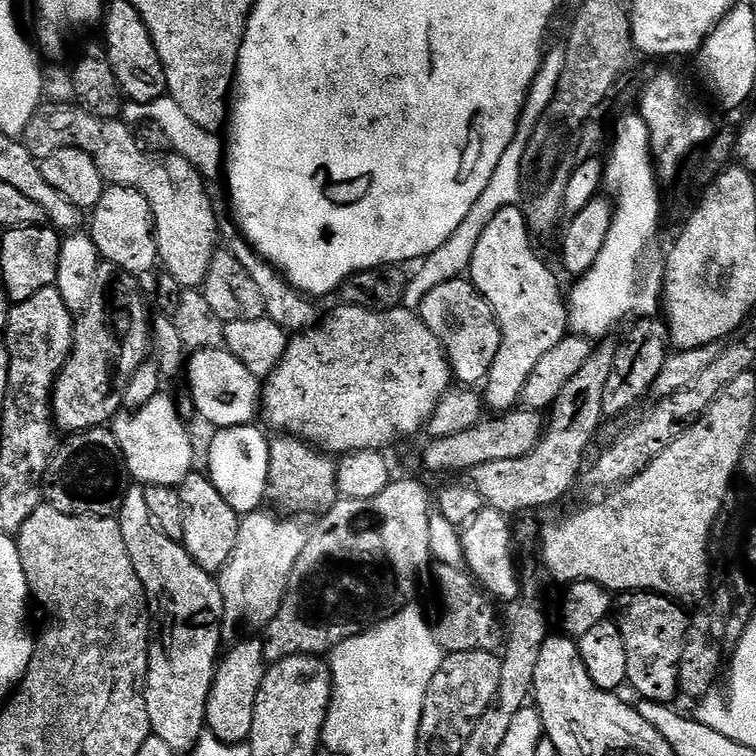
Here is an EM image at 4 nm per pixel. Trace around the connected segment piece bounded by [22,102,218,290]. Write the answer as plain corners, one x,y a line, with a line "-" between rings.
75,102
48,103
41,103
34,118
30,118
30,126
26,126
22,137
26,150
30,150
32,157
39,162
58,150
77,148
94,158
94,164
104,177
114,178
115,183
128,184
138,190
146,197
146,202
150,202
150,210
154,210
159,267
169,272
181,289
199,289
210,270
212,256
218,250
216,208
208,197
209,185
199,171
176,153
148,155
138,150
136,133
124,125
123,119
94,118
94,114

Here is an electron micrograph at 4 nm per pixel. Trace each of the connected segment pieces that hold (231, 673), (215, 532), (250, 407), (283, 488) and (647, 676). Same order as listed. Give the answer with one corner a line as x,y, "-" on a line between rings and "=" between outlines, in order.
259,639
244,640
219,657
206,702
206,728
223,744
247,741
250,726
254,726
254,706
258,702
258,690
265,671
264,645
=
193,470
182,483
178,485
182,498
182,530
184,549
202,566
202,570
219,574
226,566
228,559
234,554
234,546
238,542
238,530
241,517
218,494
218,486
214,486
211,476
200,470
=
223,347
193,351
186,364
187,376
187,391
194,398
197,413
205,416
213,424
213,429
237,428
255,421
262,404
261,381
=
280,434
275,438
277,440
273,439
268,446
268,496
270,500
273,500
281,508
279,511
284,514
328,512
338,499
337,461
305,439
287,434
=
638,592
627,597
620,608
620,617
615,617
615,624
620,628
622,642
626,642
626,670
628,684
637,692
640,700
653,700
659,704
672,704
680,692
680,659
686,630
690,619
687,612
677,601
667,596
658,596
655,592

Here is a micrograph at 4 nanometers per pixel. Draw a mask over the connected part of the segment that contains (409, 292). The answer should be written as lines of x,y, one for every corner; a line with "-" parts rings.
560,46
558,48
549,47
543,62
540,64
538,74
534,78
532,89
528,92
528,100
524,103
523,119
521,119
520,129
517,130
516,137
512,139
510,146
506,146
490,182
486,182
486,190
482,190
478,202
474,202
474,206
470,206
470,214
466,214
466,218
462,218
462,226
458,226
458,230
454,230
452,237
441,248
434,250
430,256
425,256
423,260
419,261
417,268
420,269
414,274
411,273
404,295
403,307
419,310
422,306
422,298
426,298
426,294
430,294
430,290
434,290
434,286
442,286
442,282
461,279
471,269
474,246
478,246
478,238
482,238
482,230
486,230
486,226
490,226
490,222
503,213
500,212
503,208
508,208
511,204
519,205
521,203
522,173
520,167
524,162
524,151
534,127
533,122
539,122
550,106
550,102
556,93
556,83
563,69
564,48

